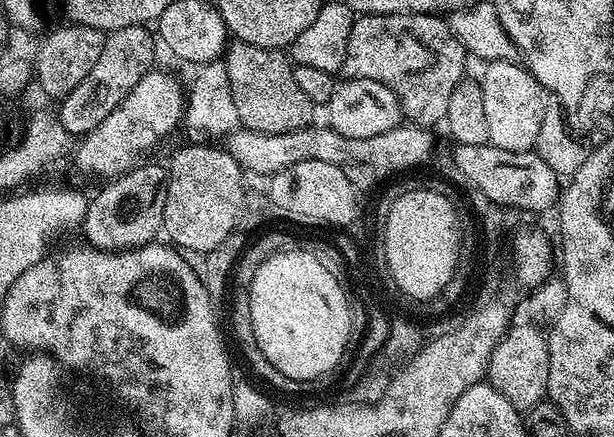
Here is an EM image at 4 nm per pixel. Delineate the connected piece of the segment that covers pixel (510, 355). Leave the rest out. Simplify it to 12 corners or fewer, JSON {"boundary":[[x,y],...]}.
{"boundary":[[514,325],[489,361],[487,381],[515,409],[546,401],[549,339]]}

